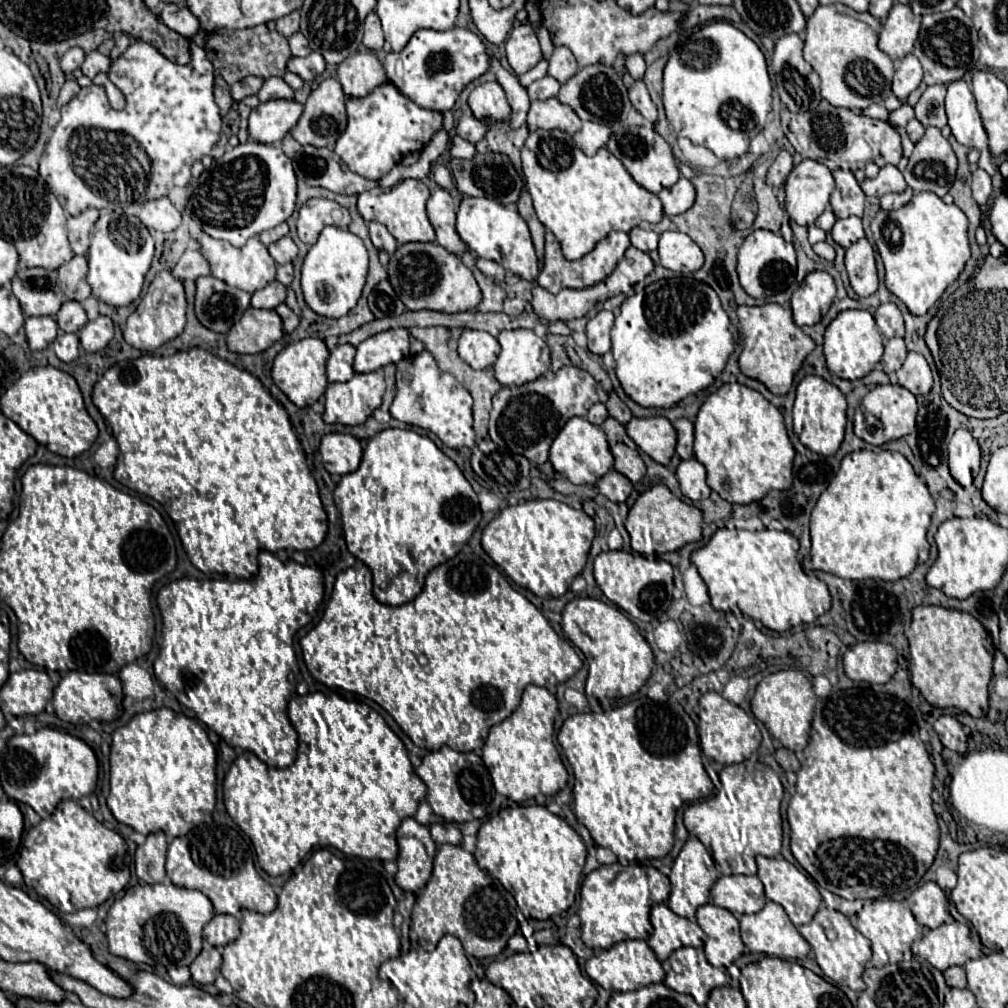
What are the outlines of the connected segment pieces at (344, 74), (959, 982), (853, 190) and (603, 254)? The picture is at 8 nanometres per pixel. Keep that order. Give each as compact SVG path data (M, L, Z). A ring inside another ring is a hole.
M354 53L338 65L338 81L346 97L366 97L388 77L374 53Z
M950 967L944 971L946 983L950 987L966 987L966 971L964 967Z
M838 169L838 171L834 171L834 181L836 181L836 189L834 189L832 199L830 199L834 215L838 219L844 219L844 217L850 217L850 215L862 217L866 195L860 189L854 175L850 171Z
M546 231L546 261L544 261L544 269L538 277L538 285L542 285L548 293L558 293L560 289L564 287L570 287L570 289L584 289L584 287L592 287L596 283L600 283L602 279L606 279L614 267L618 265L618 261L622 259L624 251L630 247L630 237L628 233L620 233L620 231L612 231L608 233L604 239L598 241L598 245L588 253L584 255L582 259L578 261L568 261L564 255L562 255L562 249L560 249L560 243L558 239L554 237L552 231Z

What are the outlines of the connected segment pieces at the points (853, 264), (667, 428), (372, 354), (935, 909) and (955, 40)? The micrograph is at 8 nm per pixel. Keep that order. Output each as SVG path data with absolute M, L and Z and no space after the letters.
M860 239L846 249L846 271L850 285L858 297L870 297L878 289L878 275L874 265L874 249L868 239Z
M632 417L626 433L656 463L668 465L676 449L676 431L666 417Z
M404 327L388 329L368 337L356 349L358 353L354 359L354 371L356 373L378 371L410 355L410 333Z
M932 881L924 883L908 897L908 907L910 907L910 911L914 909L912 913L914 913L916 921L930 929L940 927L946 921L946 917L950 917L948 899L946 899L944 891Z
M954 7L944 13L930 13L922 19L922 29L912 53L920 59L924 67L926 85L934 83L952 83L962 79L966 71L974 71L978 65L978 35L972 21L964 15L962 9Z

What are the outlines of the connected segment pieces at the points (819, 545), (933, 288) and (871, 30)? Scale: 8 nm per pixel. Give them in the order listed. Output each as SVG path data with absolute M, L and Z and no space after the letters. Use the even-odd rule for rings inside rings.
M852 451L842 459L840 471L812 509L812 569L842 579L898 581L928 559L926 531L932 511L934 499L904 455L896 451Z
M930 191L914 195L912 201L898 211L878 211L870 229L886 267L886 287L912 315L924 315L940 299L946 287L958 279L970 259L968 219L964 211L956 205L946 205ZM896 227L902 231L898 245L890 239Z
M818 5L814 15L808 19L808 35L804 45L804 59L814 67L820 75L820 89L822 97L834 107L848 107L848 109L866 109L872 103L882 103L890 91L890 79L894 75L892 59L878 49L878 33L880 23L870 13L858 13L846 5Z

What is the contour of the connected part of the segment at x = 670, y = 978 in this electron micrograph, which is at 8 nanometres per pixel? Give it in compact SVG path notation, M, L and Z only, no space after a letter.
M682 947L674 951L662 967L666 971L664 985L678 993L692 995L700 1007L706 1005L712 989L730 985L730 975L718 967L712 967L702 949Z

